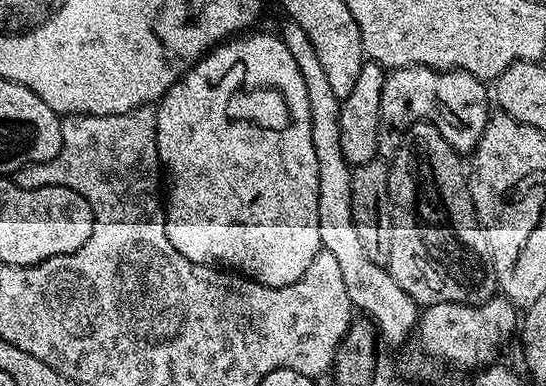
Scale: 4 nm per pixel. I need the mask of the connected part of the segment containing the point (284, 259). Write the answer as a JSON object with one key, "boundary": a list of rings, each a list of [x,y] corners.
{"boundary":[[[243,33],[212,47],[166,91],[154,108],[159,166],[165,176],[165,214],[162,225],[173,249],[177,249],[181,257],[206,267],[238,273],[244,279],[252,279],[266,287],[284,287],[293,285],[293,281],[301,281],[309,265],[313,265],[317,253],[323,250],[321,225],[317,225],[317,153],[313,153],[309,93],[305,93],[305,77],[301,77],[301,69],[297,69],[293,53],[285,49],[278,34],[251,34],[255,33]]]}

